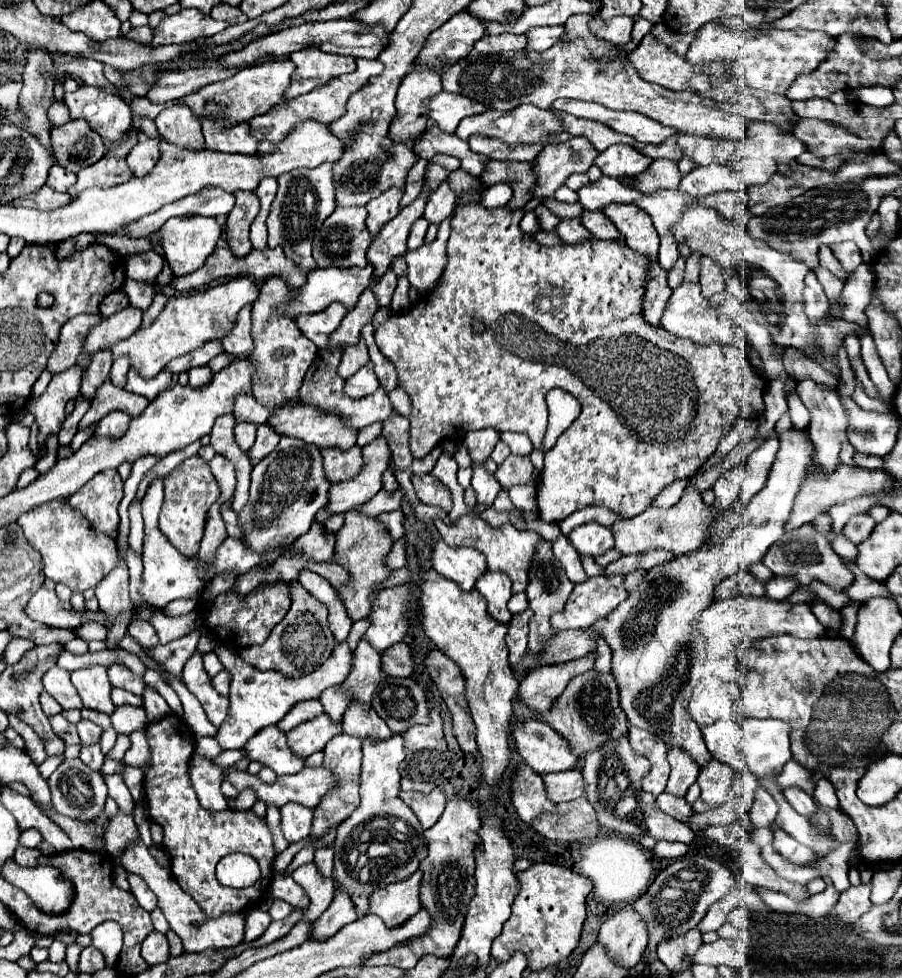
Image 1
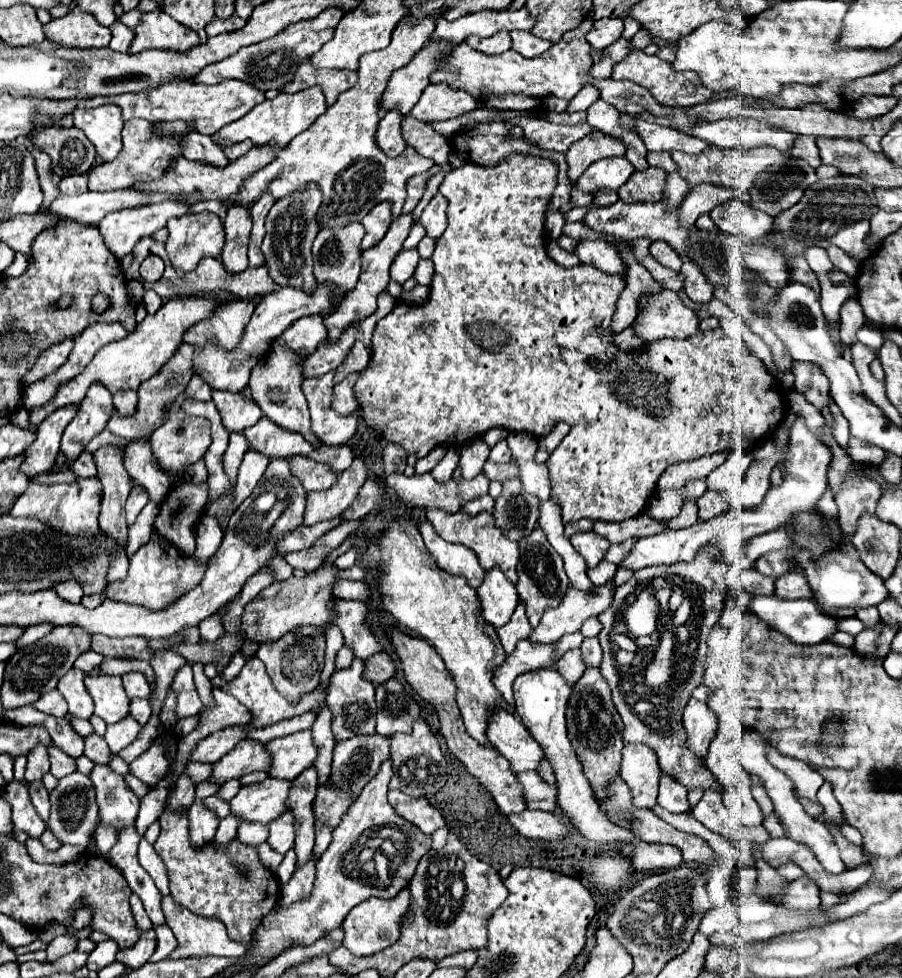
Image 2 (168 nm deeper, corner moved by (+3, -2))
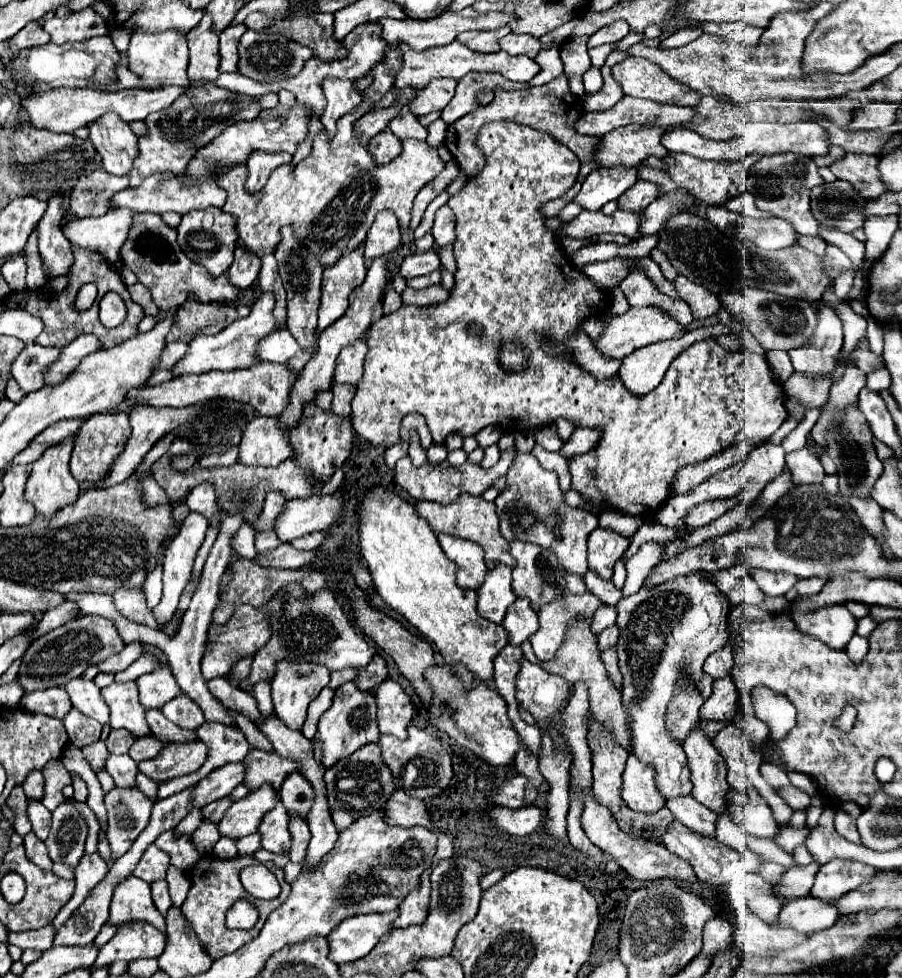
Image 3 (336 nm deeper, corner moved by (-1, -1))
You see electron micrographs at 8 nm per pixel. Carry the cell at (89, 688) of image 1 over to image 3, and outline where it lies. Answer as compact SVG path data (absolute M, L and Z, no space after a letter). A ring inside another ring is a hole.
M113 682L101 688L101 696L111 710L111 728L127 728L137 738L149 734L149 726L145 724L145 708L139 702L135 682Z

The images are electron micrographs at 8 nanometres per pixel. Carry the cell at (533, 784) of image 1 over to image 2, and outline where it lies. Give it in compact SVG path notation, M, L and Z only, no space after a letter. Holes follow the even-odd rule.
M391 629L389 635L391 635L391 643L395 647L395 653L397 653L399 661L401 661L401 667L403 667L407 683L427 703L431 703L435 707L435 711L439 715L439 723L441 723L441 735L445 737L451 753L467 767L467 771L473 777L477 777L481 781L481 785L485 785L487 791L491 791L491 795L495 797L499 809L505 815L521 813L525 809L525 801L523 801L523 795L521 795L521 785L519 785L517 777L513 775L513 771L509 767L509 761L505 757L501 757L493 747L477 745L477 741L473 741L473 737L469 737L465 733L465 727L463 727L463 721L461 721L461 715L459 715L459 709L457 709L457 703L455 703L455 683L451 681L449 673L447 673L447 669L443 665L443 659L423 639L409 637L407 633L401 633L397 629Z

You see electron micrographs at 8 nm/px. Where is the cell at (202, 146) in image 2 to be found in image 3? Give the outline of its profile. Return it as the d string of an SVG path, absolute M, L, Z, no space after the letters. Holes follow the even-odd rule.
M399 42L389 44L385 48L383 60L371 68L373 82L361 92L361 104L337 122L337 134L329 140L325 130L319 132L313 138L311 154L295 164L295 167L290 163L276 168L263 190L253 194L245 190L248 177L245 164L227 166L213 172L213 180L217 182L217 186L227 192L223 212L231 214L237 220L239 238L251 252L259 256L265 252L273 252L279 242L279 228L291 224L297 238L311 246L321 256L323 268L327 268L329 264L335 264L341 252L353 250L365 240L367 230L371 228L373 218L379 210L391 208L399 220L399 226L409 226L413 200L419 188L425 182L433 180L445 166L445 162L437 154L437 148L421 140L411 140L405 142L403 152L393 162L377 164L371 158L367 144L355 132L355 122L359 120L359 116L367 114L371 106L377 104L393 88L395 74L401 70L401 62L403 60Z

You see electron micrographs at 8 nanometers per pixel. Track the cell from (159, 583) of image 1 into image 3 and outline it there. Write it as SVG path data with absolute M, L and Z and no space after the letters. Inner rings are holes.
M119 588L117 592L113 592L115 598L115 606L117 610L139 624L145 624L149 628L159 628L157 620L153 616L153 610L147 608L147 600L145 600L145 590L143 588Z

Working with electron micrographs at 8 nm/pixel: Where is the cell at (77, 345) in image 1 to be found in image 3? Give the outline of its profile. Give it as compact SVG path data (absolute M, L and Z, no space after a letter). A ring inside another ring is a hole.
M27 344L25 350L13 362L13 378L29 394L45 386L43 374L61 354L61 348L45 348L37 344Z

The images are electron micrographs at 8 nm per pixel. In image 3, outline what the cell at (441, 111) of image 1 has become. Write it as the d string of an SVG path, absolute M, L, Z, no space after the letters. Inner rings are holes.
M453 78L431 80L425 88L417 90L417 96L413 98L413 104L409 104L409 110L415 116L425 116L433 110L443 110L453 98L455 86L457 86L457 80Z

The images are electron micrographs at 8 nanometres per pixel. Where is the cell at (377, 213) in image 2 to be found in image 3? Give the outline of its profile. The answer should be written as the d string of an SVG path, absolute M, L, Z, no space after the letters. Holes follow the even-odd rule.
M381 210L367 232L365 258L373 260L377 256L393 252L401 242L401 228L391 210Z

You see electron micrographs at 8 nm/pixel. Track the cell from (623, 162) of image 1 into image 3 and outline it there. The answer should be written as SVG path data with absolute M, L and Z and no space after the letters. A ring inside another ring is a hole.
M597 168L583 180L573 202L579 202L585 210L601 210L607 202L617 200L633 182L637 182L637 168Z

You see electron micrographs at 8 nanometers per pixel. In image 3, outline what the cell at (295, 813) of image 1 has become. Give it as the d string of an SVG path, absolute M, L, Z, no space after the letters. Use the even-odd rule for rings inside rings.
M277 802L273 812L269 812L269 816L265 816L265 820L261 822L259 834L263 836L261 846L265 850L275 852L275 854L287 854L289 852L289 848L291 848L289 814L281 802Z

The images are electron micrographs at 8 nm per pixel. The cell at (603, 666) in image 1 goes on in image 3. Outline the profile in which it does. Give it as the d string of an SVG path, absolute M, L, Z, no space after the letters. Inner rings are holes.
M611 626L611 628L607 628L607 630L603 630L603 632L599 634L599 642L597 642L599 650L613 648L615 644L617 644L617 626Z

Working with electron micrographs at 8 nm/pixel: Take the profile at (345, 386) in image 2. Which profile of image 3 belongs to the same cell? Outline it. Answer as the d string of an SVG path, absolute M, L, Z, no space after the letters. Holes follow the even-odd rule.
M333 384L333 414L347 418L351 414L351 400L357 386L351 384Z

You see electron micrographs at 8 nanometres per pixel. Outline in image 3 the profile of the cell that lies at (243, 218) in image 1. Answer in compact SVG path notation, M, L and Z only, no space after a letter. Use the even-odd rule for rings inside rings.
M237 244L235 248L235 260L231 264L231 268L227 270L229 280L237 286L237 288L249 288L259 274L259 256L255 252L251 252L249 248L245 248L243 244Z

